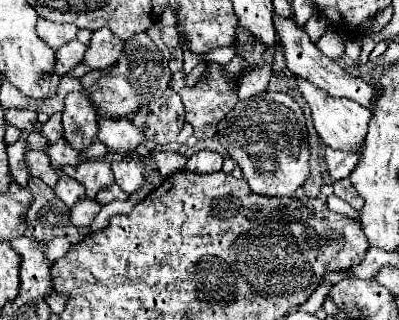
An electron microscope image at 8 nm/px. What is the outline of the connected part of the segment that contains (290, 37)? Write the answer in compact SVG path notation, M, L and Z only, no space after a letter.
M273 16L273 24L275 24L275 32L277 32L277 42L281 44L283 48L283 54L285 54L285 62L287 62L287 68L295 74L295 76L301 76L305 80L309 80L311 84L323 88L325 92L329 92L331 96L335 98L351 98L355 100L357 104L369 108L371 106L371 98L375 96L375 90L371 84L367 84L363 78L357 78L357 76L351 76L349 72L345 72L337 62L329 60L325 54L321 54L321 50L311 44L309 36L297 28L297 24L291 20L291 18L281 18L281 16Z

